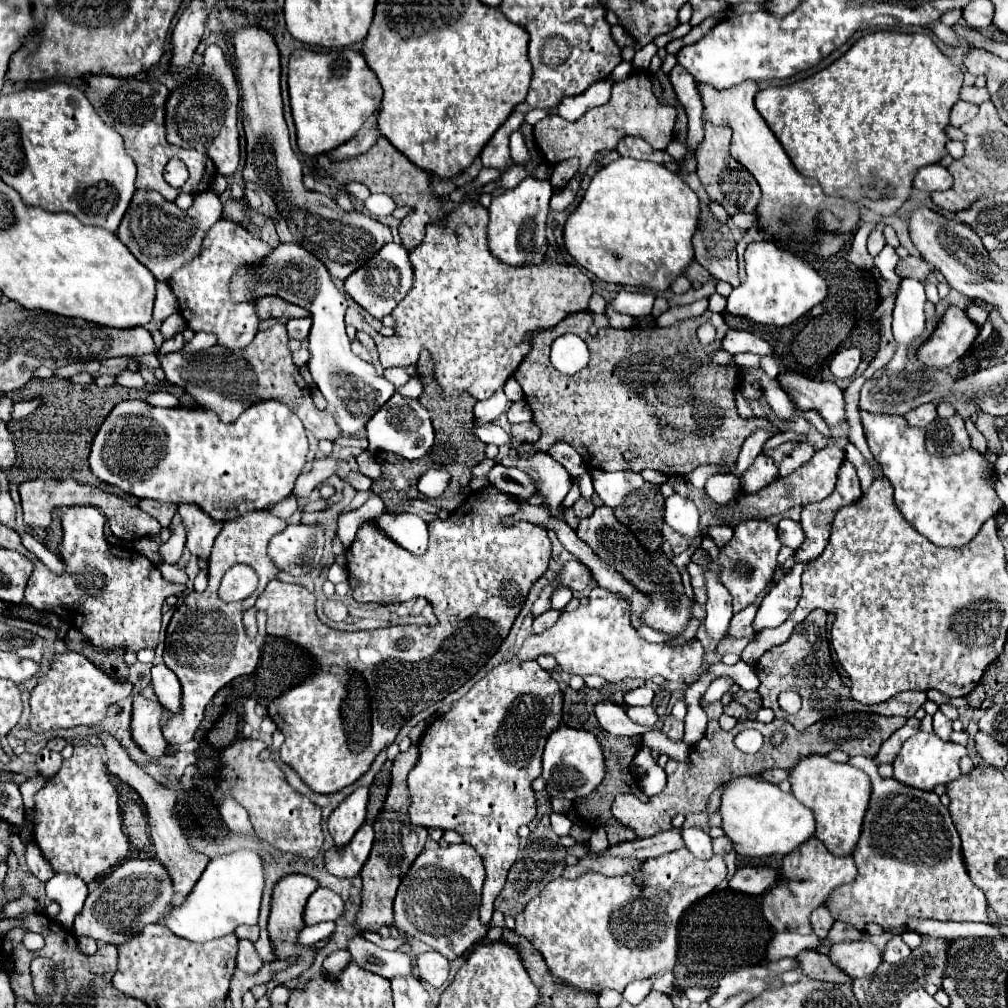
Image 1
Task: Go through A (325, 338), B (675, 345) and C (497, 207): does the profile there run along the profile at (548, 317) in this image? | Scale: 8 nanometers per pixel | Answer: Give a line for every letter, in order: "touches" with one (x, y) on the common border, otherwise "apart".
A: touches (343, 317)
B: touches (544, 330)
C: touches (496, 257)

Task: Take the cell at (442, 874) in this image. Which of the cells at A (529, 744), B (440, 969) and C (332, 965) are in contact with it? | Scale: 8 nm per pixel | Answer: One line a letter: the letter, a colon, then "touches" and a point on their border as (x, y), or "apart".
A: touches (483, 882)
B: touches (441, 954)
C: apart

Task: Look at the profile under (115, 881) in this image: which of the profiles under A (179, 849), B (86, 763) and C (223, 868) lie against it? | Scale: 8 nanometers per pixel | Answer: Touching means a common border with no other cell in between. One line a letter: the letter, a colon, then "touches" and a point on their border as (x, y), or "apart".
A: touches (168, 876)
B: touches (114, 867)
C: touches (166, 914)

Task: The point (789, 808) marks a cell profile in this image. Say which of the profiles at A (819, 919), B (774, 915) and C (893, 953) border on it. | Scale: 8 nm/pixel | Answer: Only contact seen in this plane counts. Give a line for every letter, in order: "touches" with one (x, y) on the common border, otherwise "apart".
A: apart
B: touches (798, 846)
C: apart

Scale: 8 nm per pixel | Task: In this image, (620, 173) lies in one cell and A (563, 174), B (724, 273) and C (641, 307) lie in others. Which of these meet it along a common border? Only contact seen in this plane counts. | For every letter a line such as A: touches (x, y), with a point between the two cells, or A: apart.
A: apart
B: touches (694, 232)
C: touches (647, 290)

